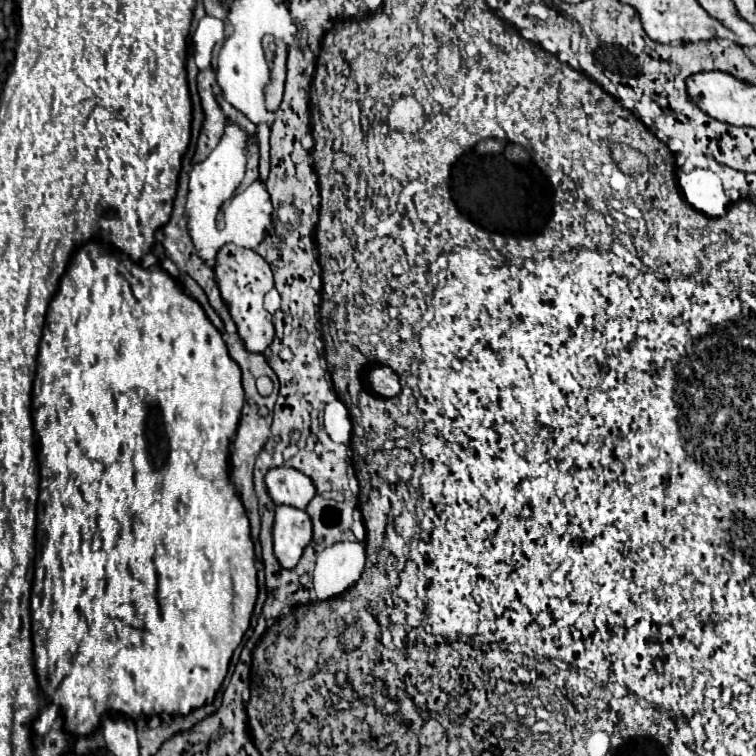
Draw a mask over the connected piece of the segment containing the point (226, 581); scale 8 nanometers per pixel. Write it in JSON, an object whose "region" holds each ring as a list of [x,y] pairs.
{"region":[[[88,242],[74,254],[74,258],[72,258],[62,282],[60,282],[60,288],[50,302],[50,310],[48,310],[46,326],[44,326],[44,336],[42,336],[40,350],[38,350],[38,374],[34,378],[34,388],[32,388],[32,422],[34,422],[34,434],[38,440],[38,464],[40,464],[40,478],[42,478],[40,480],[40,496],[38,496],[38,516],[36,516],[36,522],[38,522],[36,524],[36,566],[34,566],[34,584],[32,584],[32,600],[30,600],[32,652],[34,652],[34,668],[36,668],[36,676],[38,676],[44,700],[48,704],[56,704],[60,708],[62,718],[64,718],[64,730],[68,734],[74,734],[76,738],[92,736],[102,726],[102,720],[106,716],[124,716],[134,722],[148,720],[152,716],[162,716],[162,714],[188,716],[196,708],[202,708],[202,706],[214,702],[216,692],[220,690],[222,680],[228,674],[232,654],[238,648],[238,644],[242,642],[246,630],[250,628],[250,618],[252,618],[256,598],[258,598],[258,570],[256,570],[256,554],[254,554],[254,542],[252,542],[252,534],[250,534],[250,522],[248,522],[242,498],[236,492],[236,488],[230,480],[230,472],[228,472],[228,448],[230,448],[230,440],[234,438],[234,430],[238,426],[242,404],[244,404],[244,390],[242,390],[242,382],[240,382],[238,364],[228,356],[228,350],[226,350],[226,344],[224,344],[220,332],[210,324],[210,320],[206,318],[200,304],[192,296],[188,296],[186,290],[176,280],[172,280],[160,266],[146,270],[142,266],[132,264],[120,252],[114,252],[108,246],[98,244],[98,242]]]}

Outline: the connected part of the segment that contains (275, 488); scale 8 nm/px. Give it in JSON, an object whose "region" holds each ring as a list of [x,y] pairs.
{"region":[[[272,468],[266,474],[266,488],[278,506],[286,504],[302,510],[316,494],[312,480],[296,468]]]}

